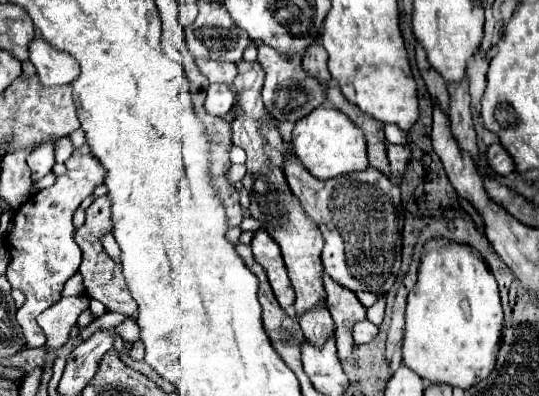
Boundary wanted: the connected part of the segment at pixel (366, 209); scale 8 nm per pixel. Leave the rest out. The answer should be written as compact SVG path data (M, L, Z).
M287 156L283 172L305 214L319 226L323 234L325 246L321 252L321 262L325 272L353 292L367 290L377 296L387 294L395 284L401 266L401 234L405 212L401 206L399 186L371 166L363 172L349 172L331 180L319 180L291 156Z

